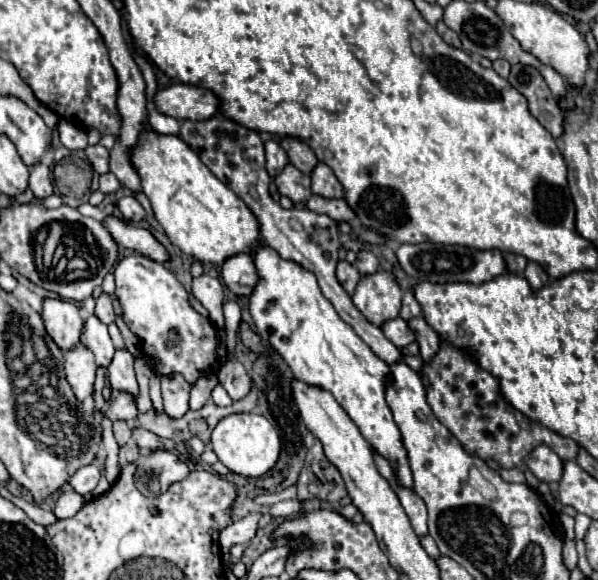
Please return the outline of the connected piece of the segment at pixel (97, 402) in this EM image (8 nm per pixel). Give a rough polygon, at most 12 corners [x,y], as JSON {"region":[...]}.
{"region":[[106,370],[96,372],[94,396],[92,396],[92,416],[96,416],[104,406],[102,388]]}

